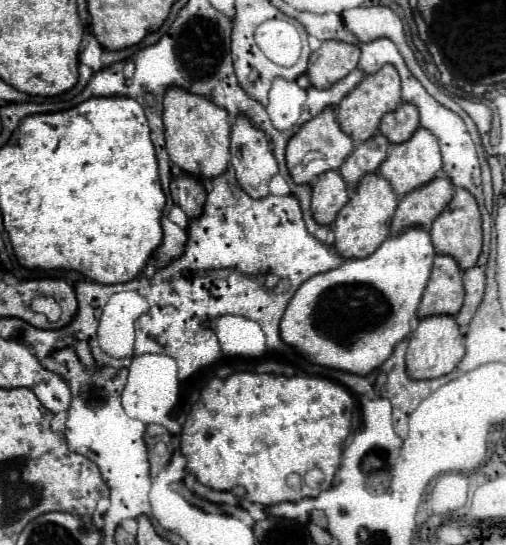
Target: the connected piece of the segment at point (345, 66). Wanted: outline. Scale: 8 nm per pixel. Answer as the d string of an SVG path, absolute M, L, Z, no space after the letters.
M322 41L320 49L310 55L308 77L310 83L318 89L324 89L338 79L346 77L352 69L356 69L360 61L360 47L344 41Z

